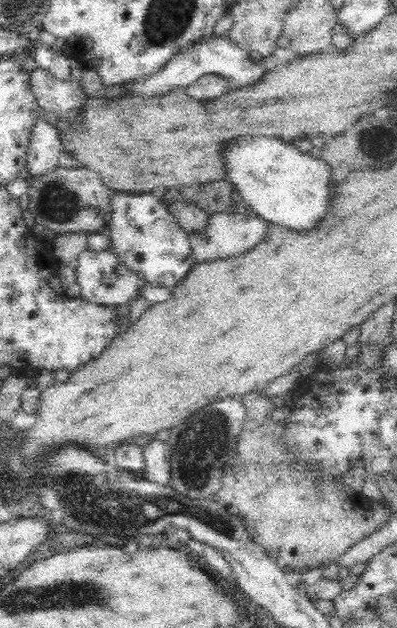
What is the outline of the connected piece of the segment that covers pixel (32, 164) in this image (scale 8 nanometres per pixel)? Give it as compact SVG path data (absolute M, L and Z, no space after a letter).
M42 114L32 131L27 151L26 167L29 175L34 178L53 171L58 167L61 152L59 132Z

